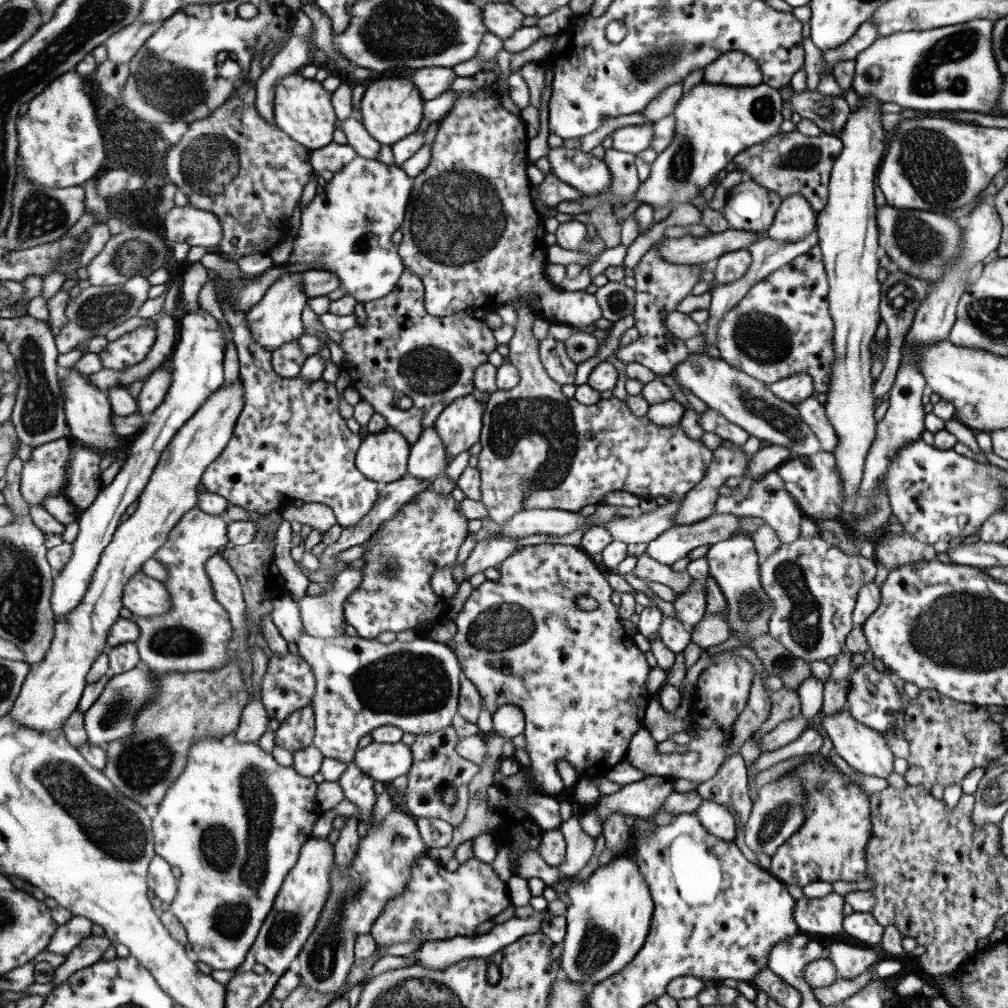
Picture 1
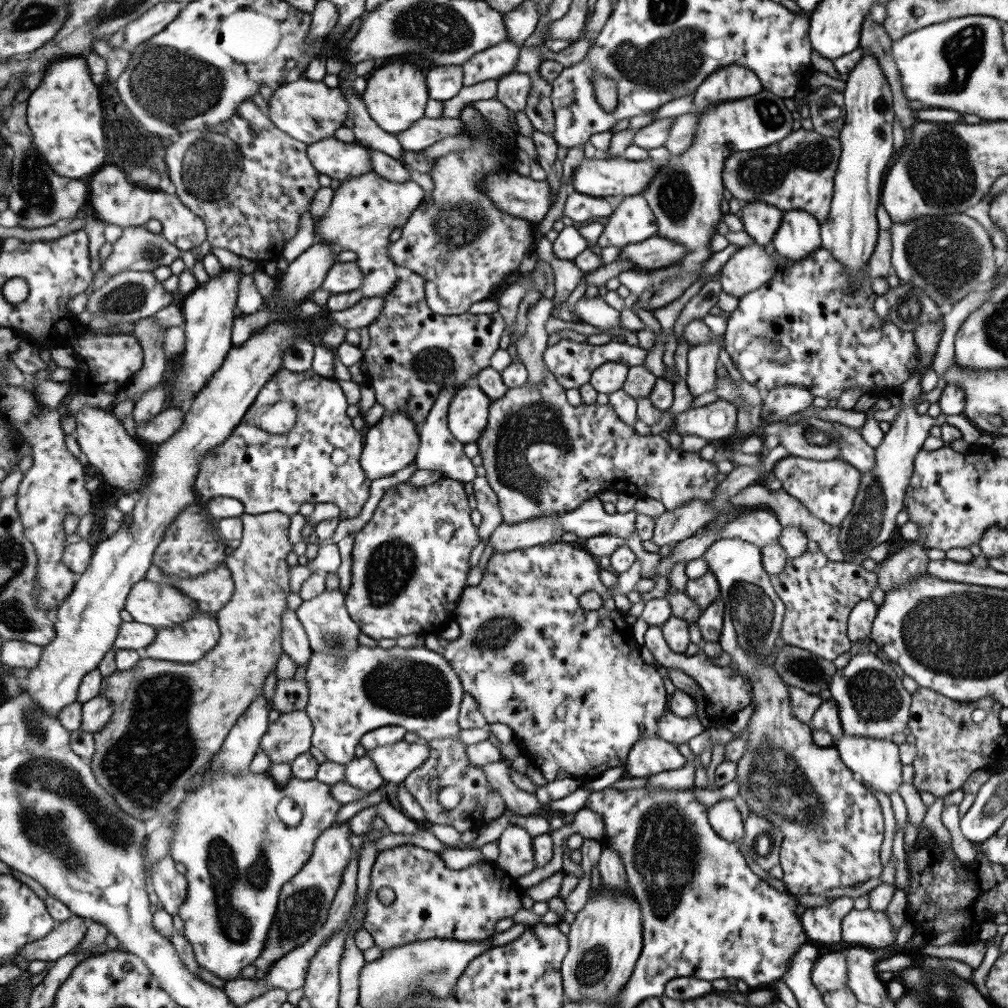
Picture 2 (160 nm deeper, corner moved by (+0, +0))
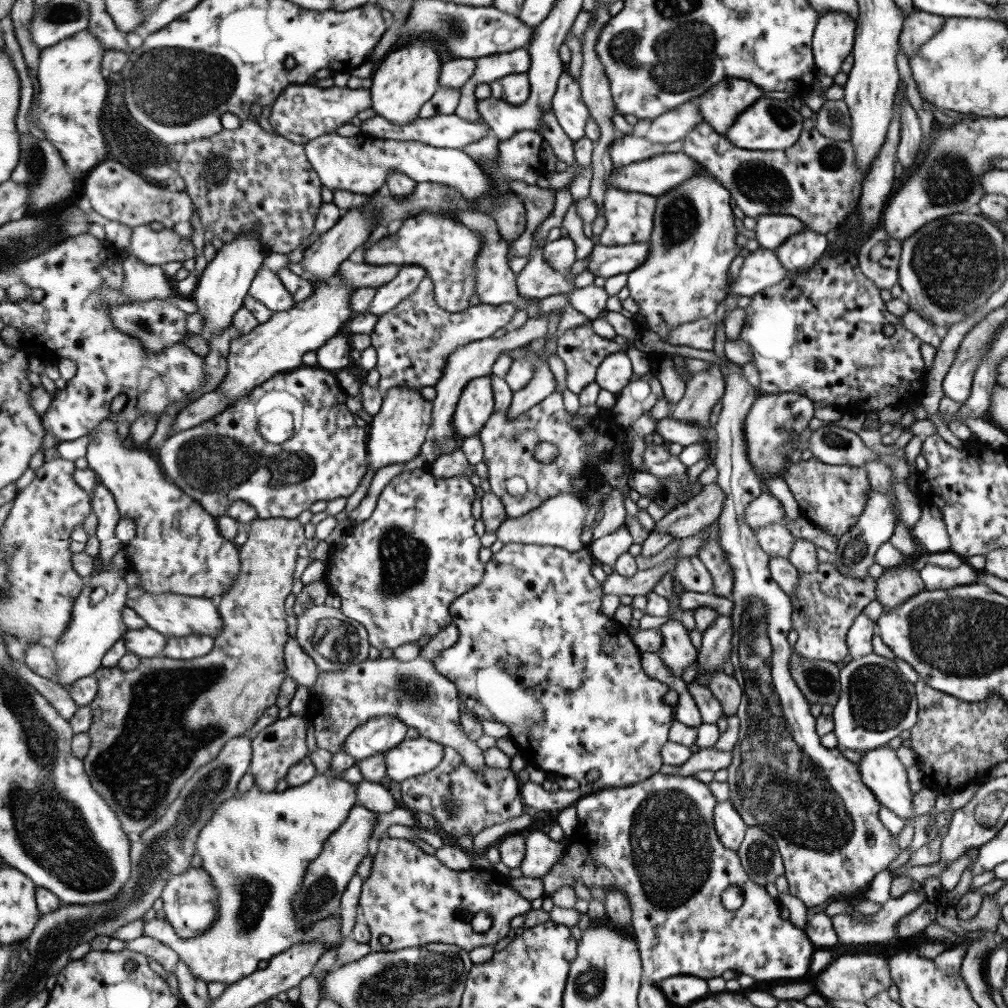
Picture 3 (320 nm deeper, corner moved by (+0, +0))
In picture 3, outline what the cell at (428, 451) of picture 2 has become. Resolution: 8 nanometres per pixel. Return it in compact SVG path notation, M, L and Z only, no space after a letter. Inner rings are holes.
M542 313L537 318L527 318L524 324L517 329L508 329L501 337L482 338L465 343L463 346L458 346L458 348L446 358L442 376L438 378L438 381L430 391L430 401L434 404L434 410L432 410L431 434L429 437L435 440L436 444L442 445L442 448L438 448L438 456L453 454L453 452L458 449L459 437L453 435L453 438L451 438L452 431L449 428L449 420L451 414L454 412L456 402L463 387L471 379L487 376L491 372L491 364L495 362L499 354L507 353L509 350L519 349L521 346L527 345L531 340L541 338L541 336L547 333L547 327L548 314Z

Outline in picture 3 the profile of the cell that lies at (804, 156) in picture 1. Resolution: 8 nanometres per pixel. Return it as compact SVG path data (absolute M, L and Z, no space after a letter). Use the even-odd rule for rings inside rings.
M703 120L690 128L682 141L681 151L688 157L694 158L711 177L725 187L732 205L737 206L745 217L757 218L762 214L785 214L797 218L809 230L824 235L841 226L844 218L856 208L862 174L858 171L853 147L846 143L834 143L814 128L801 129L797 140L785 150L749 150L733 146Z

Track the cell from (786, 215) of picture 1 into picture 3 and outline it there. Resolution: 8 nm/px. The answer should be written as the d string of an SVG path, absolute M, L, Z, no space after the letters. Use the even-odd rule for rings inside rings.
M804 226L801 232L796 232L794 235L790 236L788 240L783 242L783 244L777 246L774 250L774 254L780 261L781 266L790 274L809 268L815 261L823 256L827 245L827 240L823 234L817 234Z

